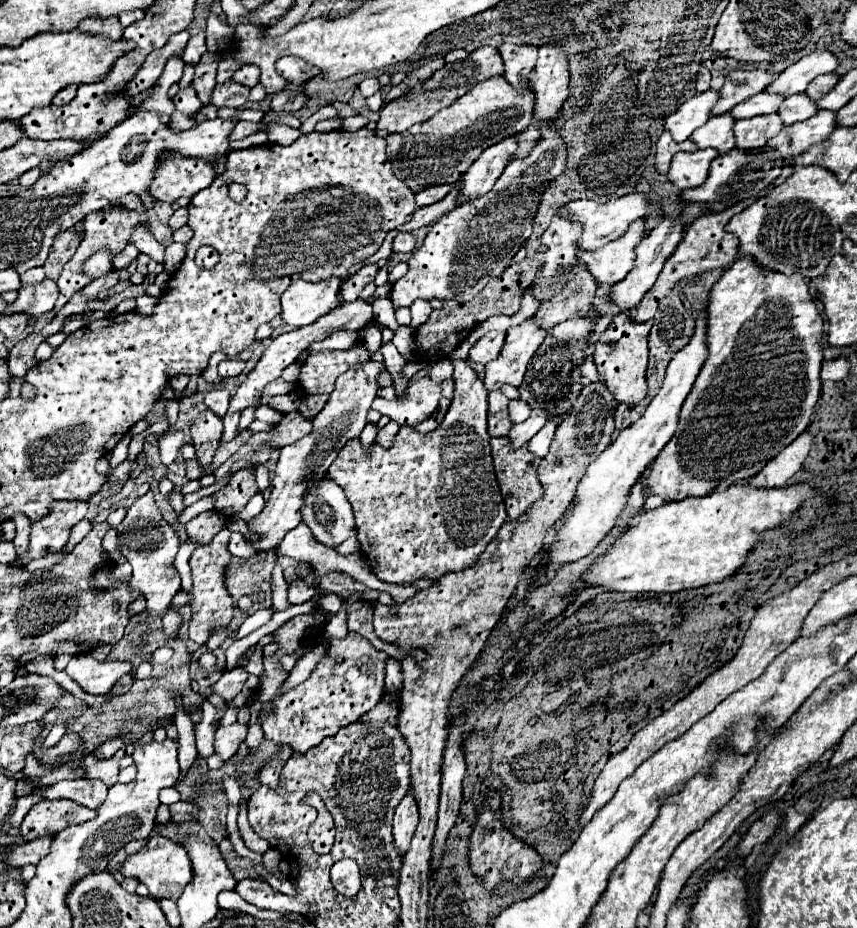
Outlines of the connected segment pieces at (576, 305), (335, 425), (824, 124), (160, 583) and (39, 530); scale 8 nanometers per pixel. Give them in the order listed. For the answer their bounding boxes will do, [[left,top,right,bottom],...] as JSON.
[[535,264,597,330],[243,362,385,552],[767,110,835,158],[117,492,181,620],[17,500,89,566]]

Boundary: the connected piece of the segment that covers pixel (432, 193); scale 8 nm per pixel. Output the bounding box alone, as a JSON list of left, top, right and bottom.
[415,186,453,208]

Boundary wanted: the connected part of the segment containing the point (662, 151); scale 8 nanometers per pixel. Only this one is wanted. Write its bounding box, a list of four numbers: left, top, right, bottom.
[655,130,697,174]

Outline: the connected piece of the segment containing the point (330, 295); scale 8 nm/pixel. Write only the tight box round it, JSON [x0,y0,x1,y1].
[281,276,341,328]

